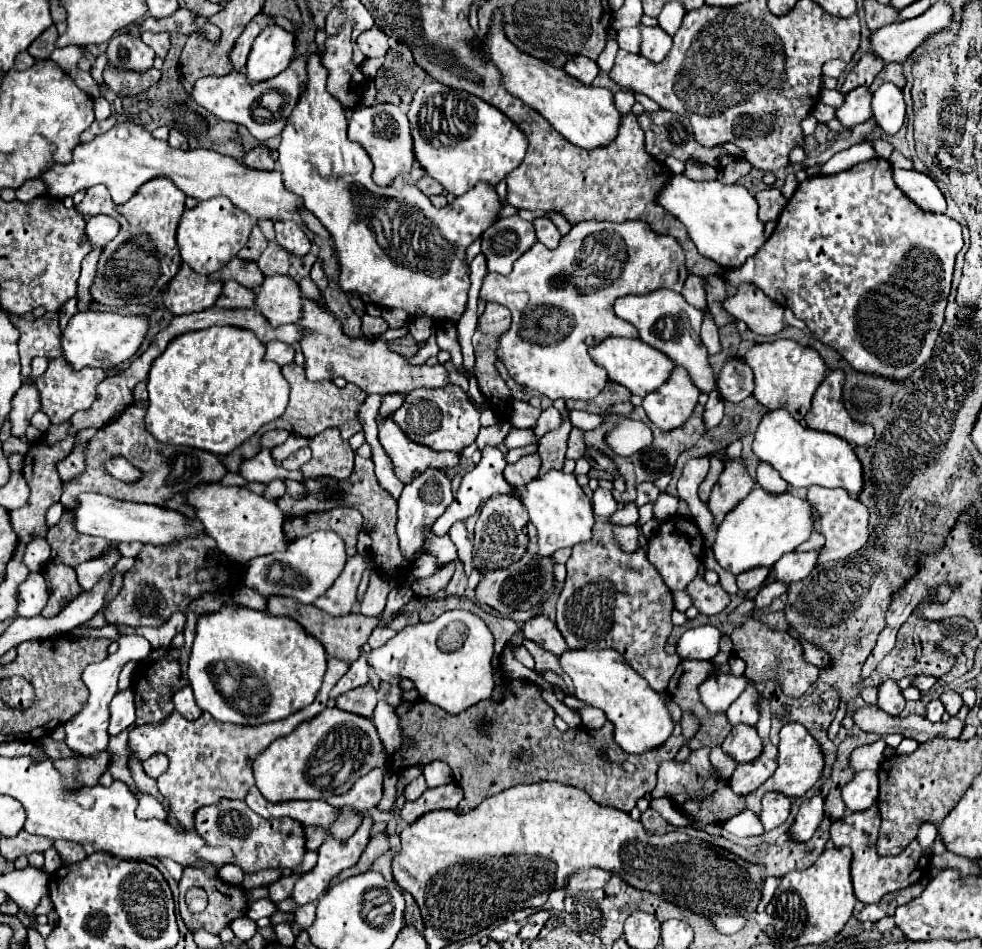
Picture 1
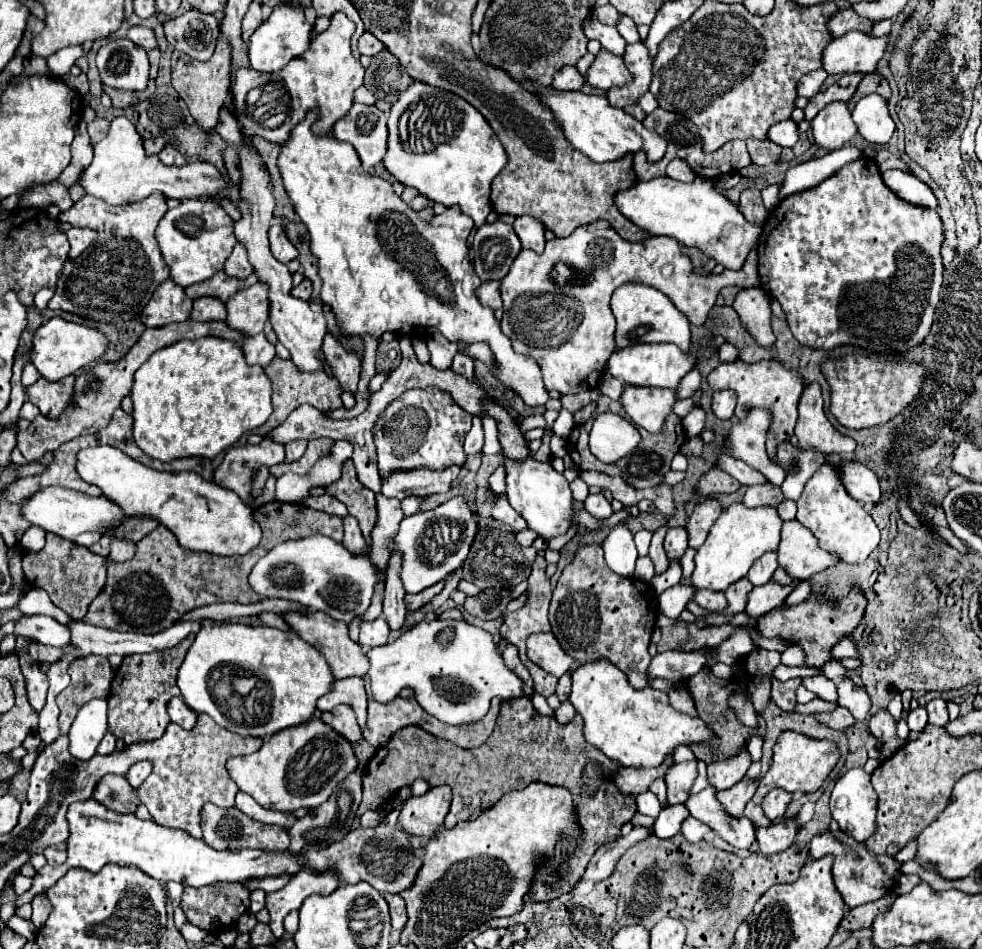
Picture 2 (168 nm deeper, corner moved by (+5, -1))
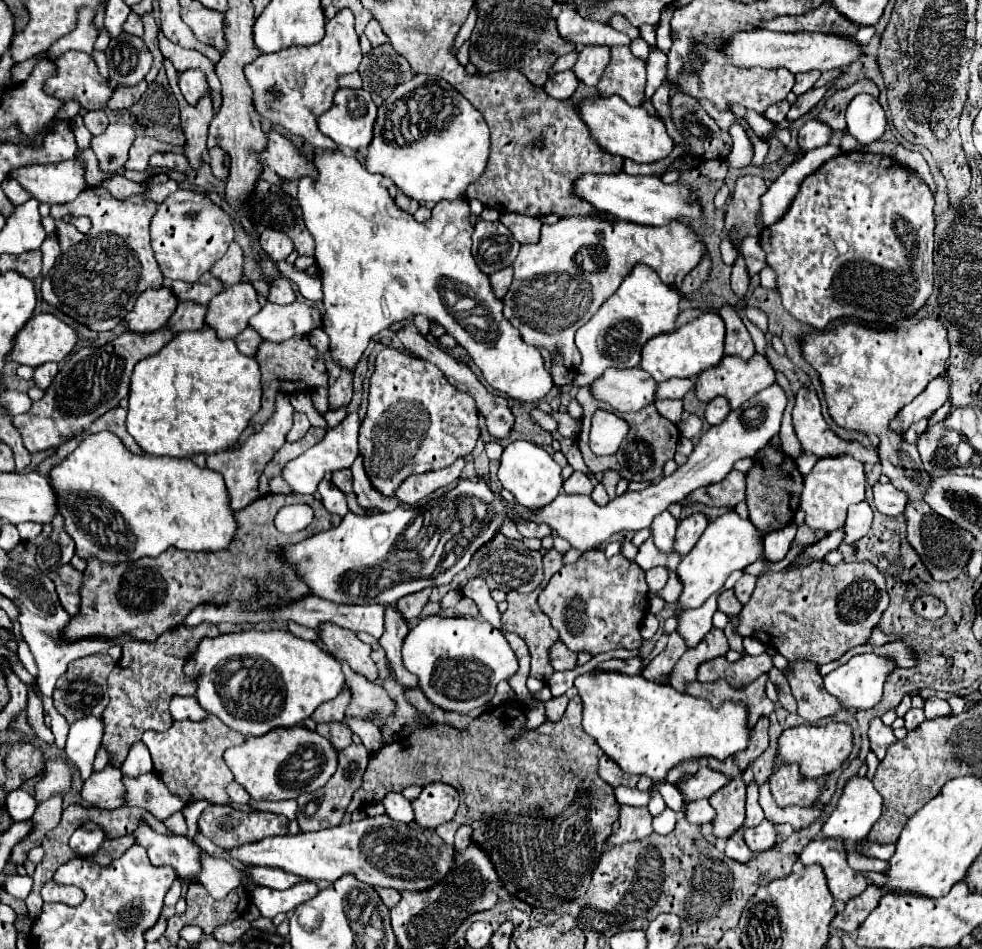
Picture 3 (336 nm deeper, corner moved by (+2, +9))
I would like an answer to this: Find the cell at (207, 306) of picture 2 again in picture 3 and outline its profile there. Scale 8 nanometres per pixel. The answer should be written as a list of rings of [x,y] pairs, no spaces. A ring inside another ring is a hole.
[[[179,303],[171,319],[167,321],[167,327],[173,335],[181,331],[199,331],[205,323],[205,307],[197,303]]]

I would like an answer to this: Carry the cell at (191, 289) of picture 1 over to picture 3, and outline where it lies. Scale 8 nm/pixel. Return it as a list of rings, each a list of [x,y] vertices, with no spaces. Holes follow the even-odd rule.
[[[167,287],[147,289],[139,295],[135,307],[123,317],[129,333],[145,335],[151,331],[159,331],[167,325],[167,319],[177,307],[177,299]]]

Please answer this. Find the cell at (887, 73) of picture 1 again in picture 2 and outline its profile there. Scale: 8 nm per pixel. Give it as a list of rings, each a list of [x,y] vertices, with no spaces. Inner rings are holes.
[[[868,73],[868,75],[864,75],[864,79],[862,79],[862,83],[858,85],[858,91],[856,91],[856,95],[850,99],[850,107],[860,99],[860,97],[864,97],[864,95],[868,95],[868,93],[880,93],[882,97],[890,97],[890,85],[888,85],[888,81],[880,75],[880,73]]]

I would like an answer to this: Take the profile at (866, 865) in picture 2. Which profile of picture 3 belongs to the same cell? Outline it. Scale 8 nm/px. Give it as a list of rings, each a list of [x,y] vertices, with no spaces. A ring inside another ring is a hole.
[[[815,839],[799,855],[801,865],[821,865],[827,887],[835,899],[849,901],[867,889],[867,879],[847,865],[847,855],[839,839]]]

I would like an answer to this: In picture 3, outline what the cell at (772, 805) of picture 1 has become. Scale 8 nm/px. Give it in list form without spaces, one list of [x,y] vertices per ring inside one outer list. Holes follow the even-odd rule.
[[[797,763],[781,765],[769,779],[771,795],[779,807],[799,805],[813,807],[825,787],[825,779],[807,779],[801,775]]]

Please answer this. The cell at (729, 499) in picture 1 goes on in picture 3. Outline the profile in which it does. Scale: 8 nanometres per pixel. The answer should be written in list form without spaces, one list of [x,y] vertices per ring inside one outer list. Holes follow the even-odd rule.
[[[695,513],[695,515],[679,521],[679,527],[675,533],[675,545],[673,545],[675,553],[687,555],[695,547],[697,539],[705,531],[705,527],[707,527],[707,519],[701,513]]]

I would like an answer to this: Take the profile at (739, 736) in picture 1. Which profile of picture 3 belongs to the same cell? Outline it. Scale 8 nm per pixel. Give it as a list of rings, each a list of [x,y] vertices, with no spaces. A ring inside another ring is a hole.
[[[701,765],[699,771],[693,777],[689,777],[687,781],[679,781],[677,789],[683,791],[683,799],[685,799],[685,805],[687,805],[687,803],[703,799],[703,797],[709,799],[725,783],[727,783],[725,775],[721,775],[717,771],[711,771],[707,765]]]

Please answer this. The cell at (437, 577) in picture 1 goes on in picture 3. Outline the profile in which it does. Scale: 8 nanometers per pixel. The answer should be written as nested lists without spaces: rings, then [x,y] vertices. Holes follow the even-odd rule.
[[[431,589],[417,591],[415,595],[405,595],[403,599],[399,599],[395,603],[395,609],[399,609],[399,613],[403,615],[403,619],[407,619],[407,621],[413,619],[413,617],[419,617],[419,613],[421,613],[423,605],[427,603],[429,595],[431,595]]]

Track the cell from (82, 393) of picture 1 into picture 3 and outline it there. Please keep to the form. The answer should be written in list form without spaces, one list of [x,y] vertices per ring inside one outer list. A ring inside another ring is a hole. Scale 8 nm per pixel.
[[[43,363],[35,369],[35,385],[39,385],[41,389],[51,385],[51,379],[57,375],[57,363]]]

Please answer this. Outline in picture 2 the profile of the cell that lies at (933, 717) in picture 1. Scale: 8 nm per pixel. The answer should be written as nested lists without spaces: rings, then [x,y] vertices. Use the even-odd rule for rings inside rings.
[[[918,707],[918,709],[910,711],[910,715],[908,715],[908,727],[910,727],[910,731],[920,733],[928,725],[928,717],[926,715],[928,715],[926,707]]]

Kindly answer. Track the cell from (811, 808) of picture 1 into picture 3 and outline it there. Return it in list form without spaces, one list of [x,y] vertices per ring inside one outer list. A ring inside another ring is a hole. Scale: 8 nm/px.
[[[763,821],[761,825],[751,827],[751,829],[743,829],[743,841],[753,853],[771,849],[775,839],[777,839],[777,831],[775,831],[775,825],[769,821]]]

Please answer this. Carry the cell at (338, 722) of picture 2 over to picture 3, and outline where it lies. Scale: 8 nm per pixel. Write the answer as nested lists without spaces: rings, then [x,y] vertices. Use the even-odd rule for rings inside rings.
[[[343,723],[317,725],[315,731],[319,731],[319,735],[323,735],[325,739],[329,739],[331,745],[333,745],[337,751],[341,751],[341,749],[345,749],[347,745],[353,743],[353,741],[351,741],[351,731],[349,731]]]

